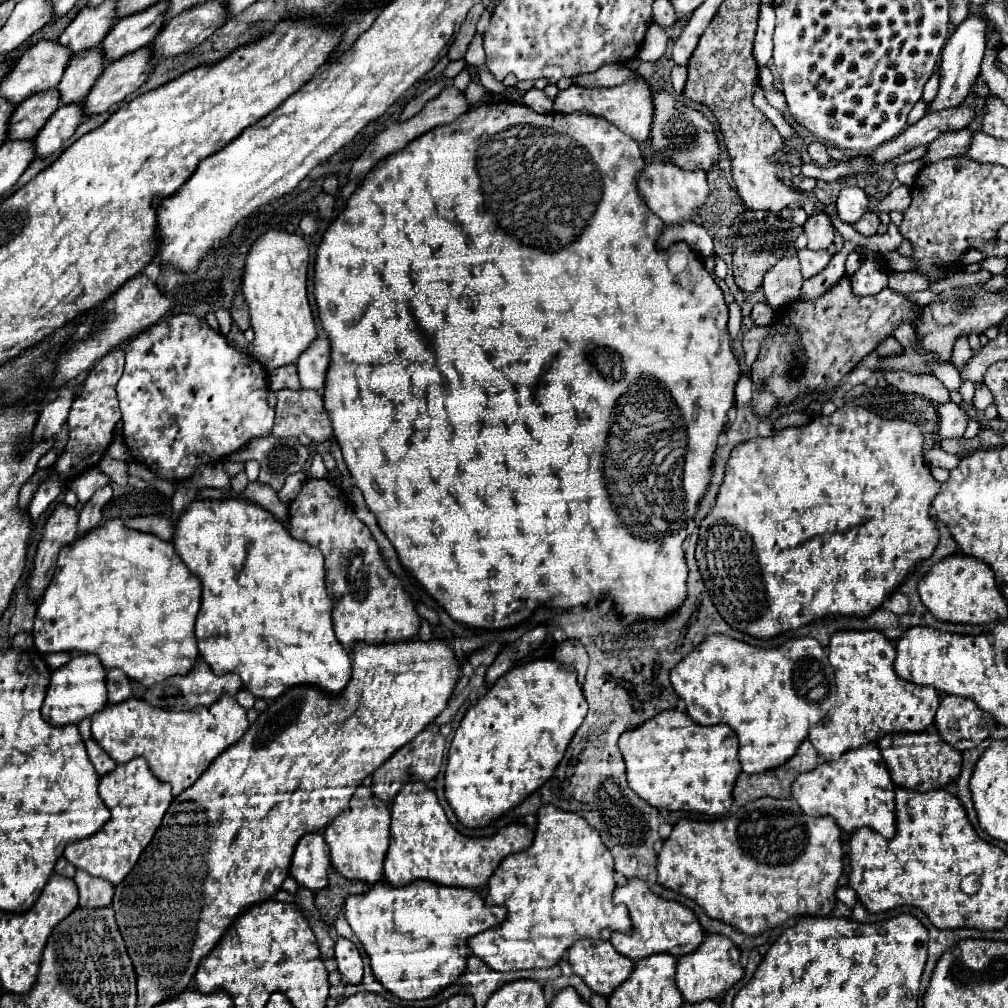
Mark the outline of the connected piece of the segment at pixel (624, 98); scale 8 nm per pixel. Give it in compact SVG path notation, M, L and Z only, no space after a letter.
M643 77L629 79L617 87L607 87L607 89L603 89L603 87L583 89L583 87L571 85L569 89L559 91L559 95L555 99L555 111L603 117L609 123L613 123L619 131L631 135L637 143L643 143L649 137L649 127L653 121L653 97L651 97L651 87Z

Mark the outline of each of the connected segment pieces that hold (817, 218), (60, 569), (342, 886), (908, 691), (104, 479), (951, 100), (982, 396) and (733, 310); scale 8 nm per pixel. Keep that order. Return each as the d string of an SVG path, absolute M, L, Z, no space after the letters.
M825 213L811 215L803 225L803 231L807 235L807 249L819 251L819 249L827 249L833 243L835 229L829 223L829 217Z
M109 519L109 521L103 521L103 527L97 527L95 531L91 531L91 535L79 537L71 547L63 547L63 551L59 553L55 575L53 575L53 579L51 579L39 607L37 607L33 643L41 653L57 653L57 651L93 653L93 655L97 655L101 659L105 669L115 669L117 667L129 679L135 679L135 681L143 683L145 687L151 687L155 683L161 683L167 677L187 675L191 671L191 665L199 659L199 649L197 649L197 645L193 645L193 643L197 643L197 639L195 639L195 617L199 613L199 605L201 605L201 581L185 567L185 563L177 555L171 541L163 541L163 539L159 539L159 537L155 537L151 533L127 529L121 519Z
M331 871L329 875L329 887L315 893L315 905L319 909L319 915L327 925L335 923L335 917L343 911L345 899L349 895L365 895L369 891L367 885L359 881L349 881L337 871Z
M839 631L839 633L835 633L829 643L829 661L835 669L839 707L833 709L819 727L813 727L811 735L809 735L813 747L825 761L839 759L843 753L847 753L849 749L861 747L863 743L877 743L883 735L921 733L933 723L935 711L939 707L937 691L933 687L915 687L915 683L903 683L903 679L899 679L895 675L895 669L893 669L895 647L883 633L879 633L879 631Z
M91 467L85 473L73 477L67 485L75 491L75 495L79 497L81 503L87 503L97 489L101 489L101 487L105 487L109 483L111 483L111 479L105 473L101 473L97 467Z
M969 15L951 35L947 41L943 53L941 53L941 65L939 65L939 91L935 101L931 103L929 111L941 111L949 107L957 107L965 101L965 97L971 93L971 87L979 75L981 61L985 55L985 33L987 33L987 23L981 17Z
M987 385L977 387L977 391L975 391L975 401L973 401L975 409L977 409L977 411L985 411L991 403L993 403L993 395L991 395L991 391L987 389Z
M731 303L729 305L729 333L732 340L739 335L739 329L741 329L741 311L737 303Z

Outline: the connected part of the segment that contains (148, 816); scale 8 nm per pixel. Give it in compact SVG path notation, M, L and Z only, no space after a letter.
M135 757L125 765L117 765L111 775L101 777L99 795L109 807L111 819L97 835L67 845L63 855L77 869L83 869L93 877L101 877L113 885L119 885L133 869L139 855L151 843L155 831L159 829L161 819L173 801L171 785L155 779L147 761L143 757Z

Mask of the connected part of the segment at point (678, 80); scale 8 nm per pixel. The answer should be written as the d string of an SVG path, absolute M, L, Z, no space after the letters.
M675 65L673 71L671 71L671 81L673 81L673 89L677 95L683 93L685 89L685 81L687 81L687 67L679 67Z

